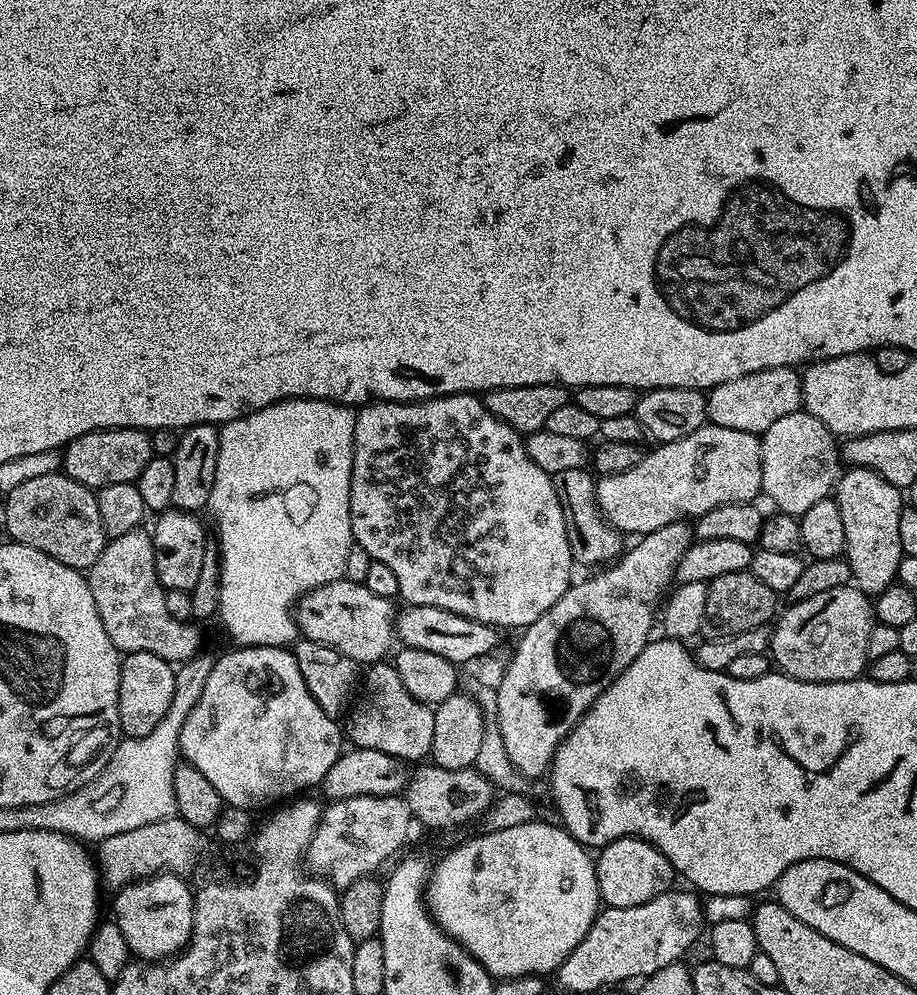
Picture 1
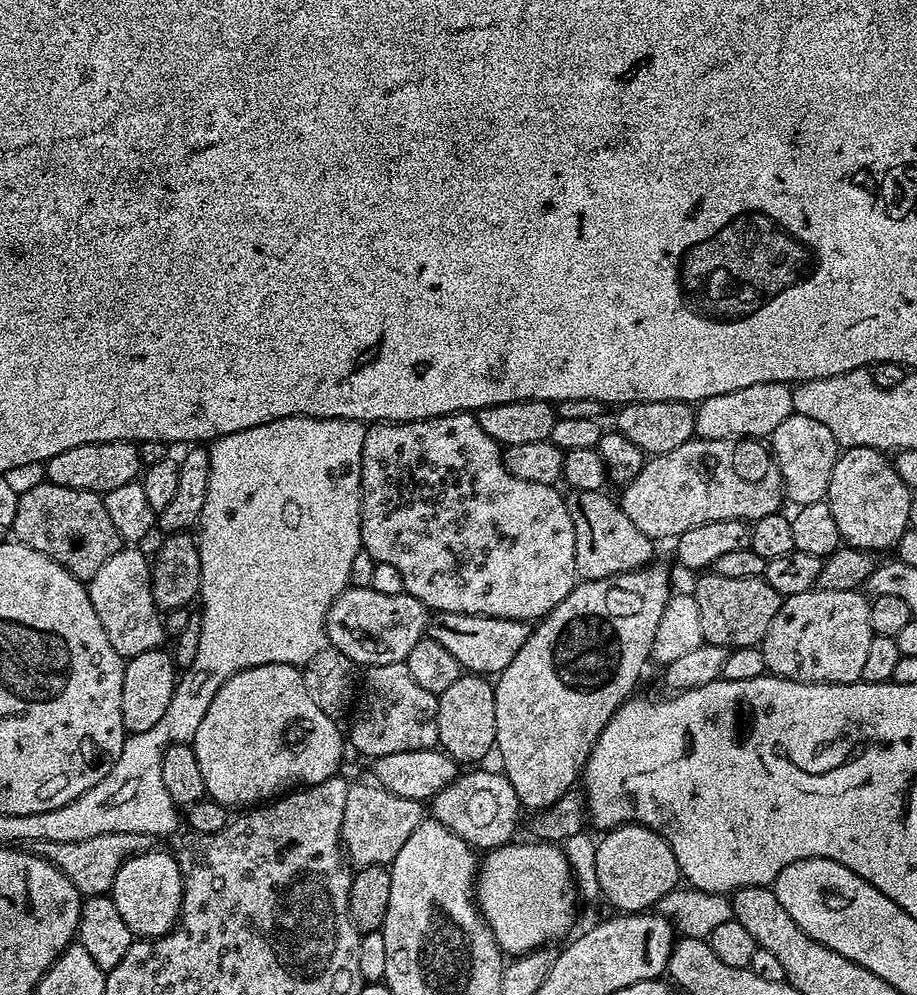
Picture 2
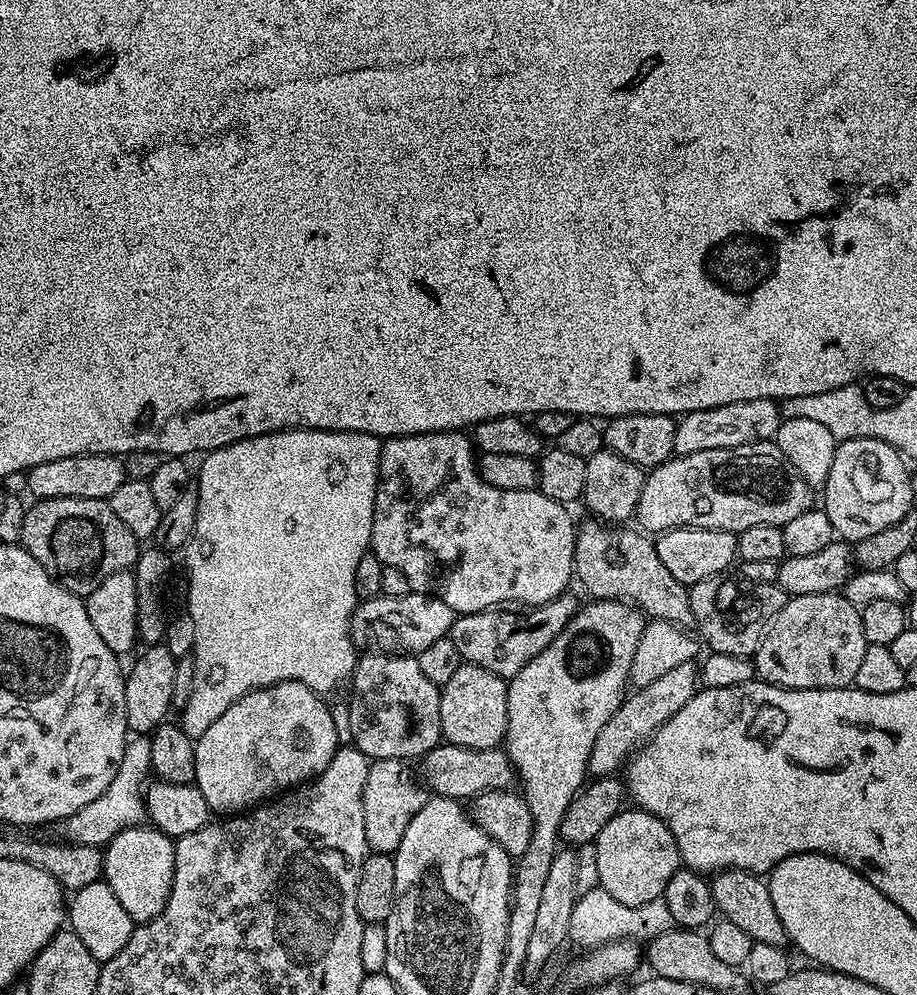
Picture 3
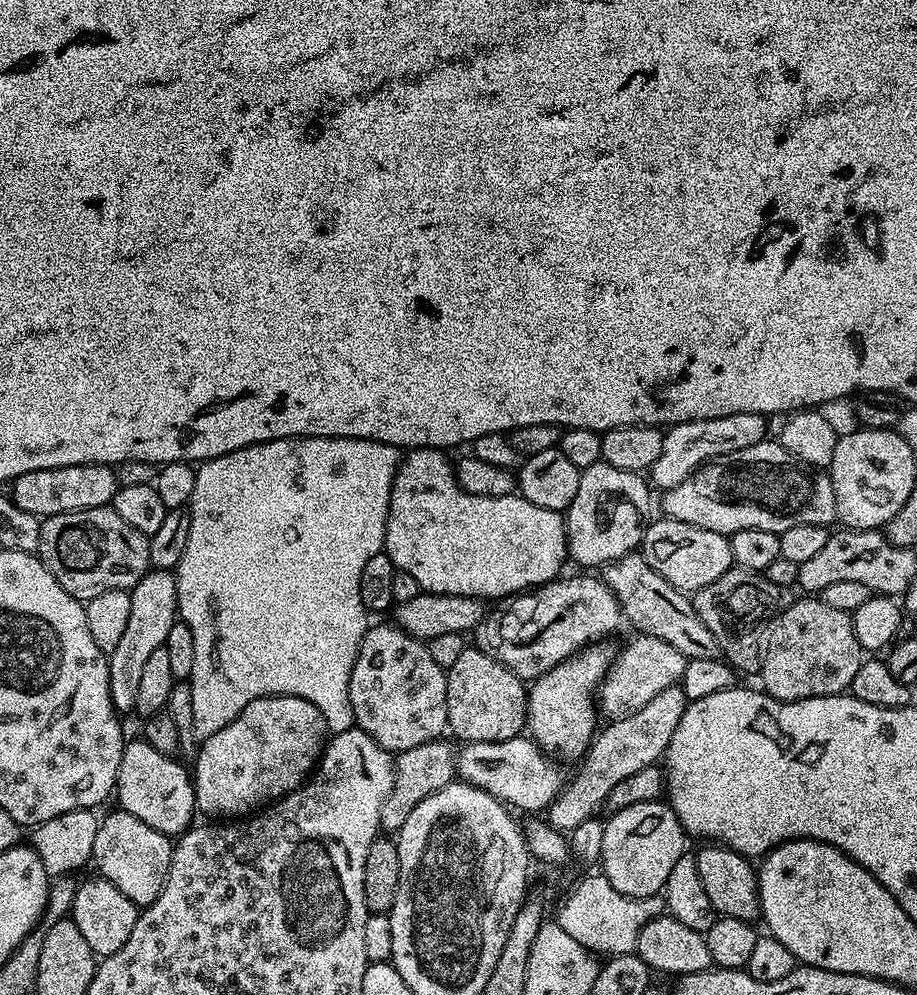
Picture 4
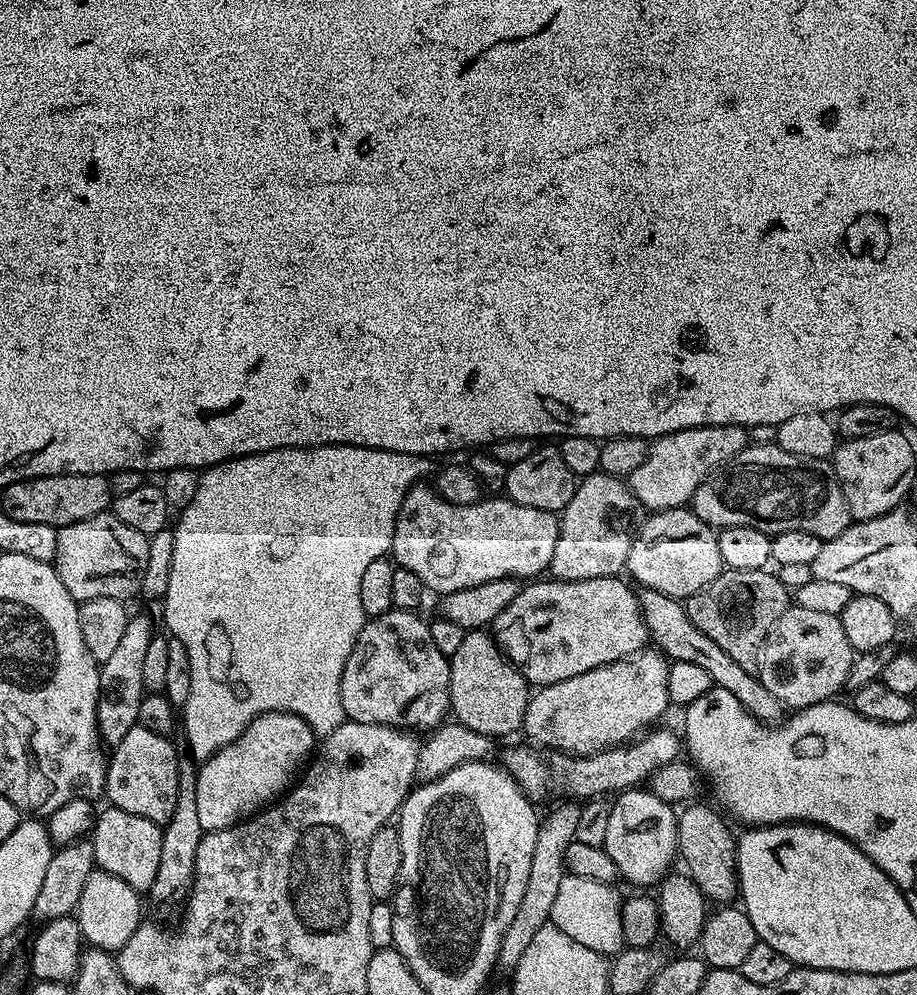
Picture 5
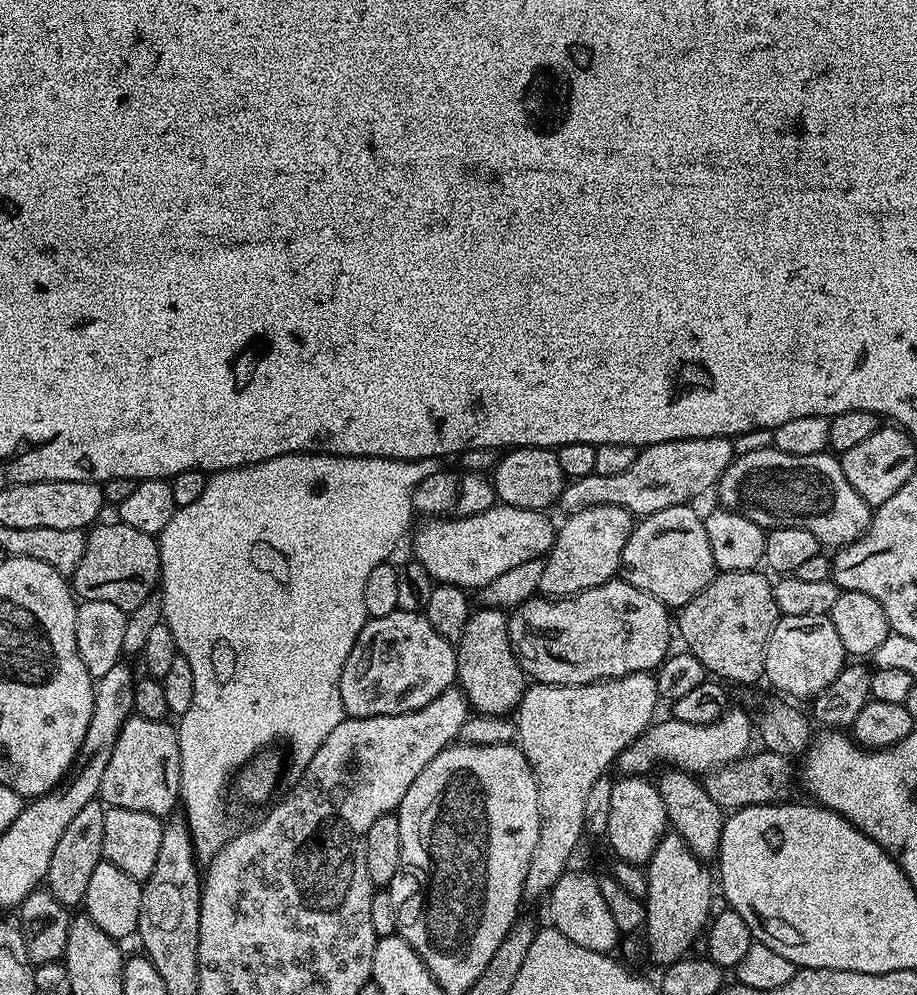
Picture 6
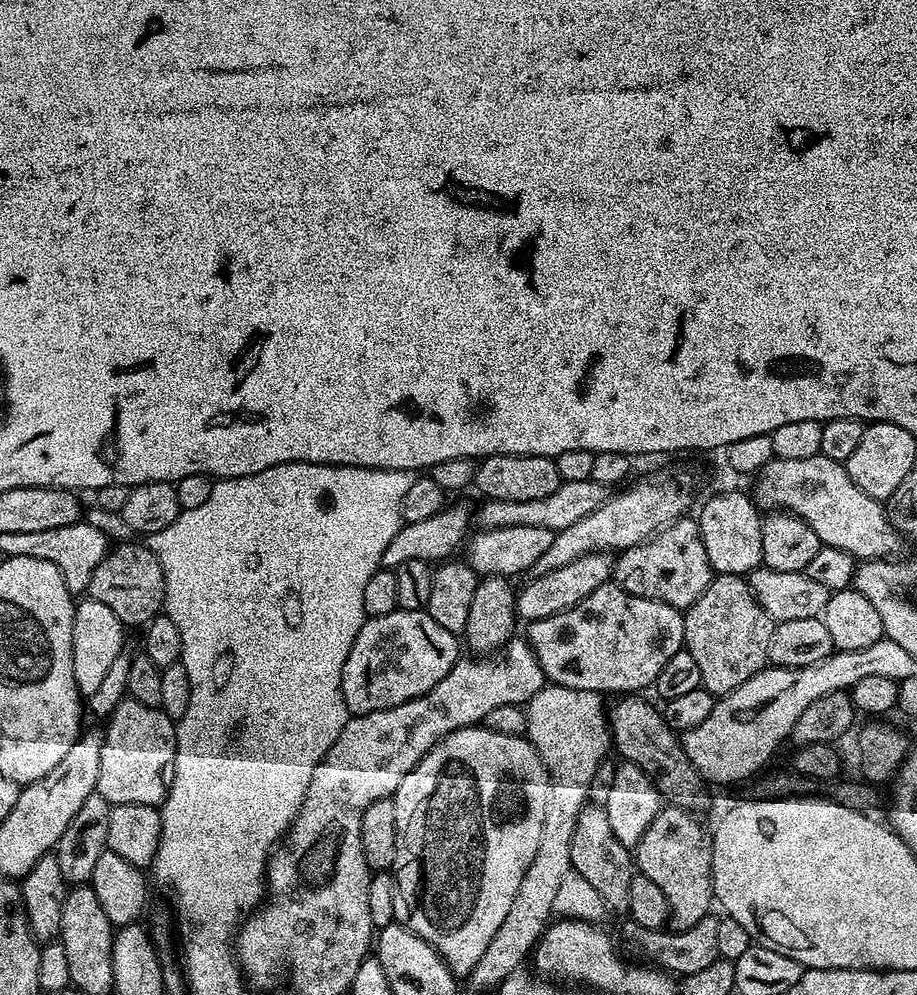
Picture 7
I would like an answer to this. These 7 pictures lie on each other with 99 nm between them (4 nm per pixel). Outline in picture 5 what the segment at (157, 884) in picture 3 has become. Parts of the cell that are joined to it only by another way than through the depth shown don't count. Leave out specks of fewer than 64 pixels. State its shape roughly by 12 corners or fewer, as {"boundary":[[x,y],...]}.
{"boundary":[[111,806],[90,833],[97,869],[147,893],[163,827]]}

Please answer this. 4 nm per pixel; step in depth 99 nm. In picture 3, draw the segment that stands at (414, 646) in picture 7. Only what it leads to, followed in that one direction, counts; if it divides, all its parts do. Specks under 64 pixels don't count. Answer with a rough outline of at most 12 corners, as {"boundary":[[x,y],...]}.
{"boundary":[[364,654],[351,743],[412,762],[437,744],[441,689],[412,654]]}

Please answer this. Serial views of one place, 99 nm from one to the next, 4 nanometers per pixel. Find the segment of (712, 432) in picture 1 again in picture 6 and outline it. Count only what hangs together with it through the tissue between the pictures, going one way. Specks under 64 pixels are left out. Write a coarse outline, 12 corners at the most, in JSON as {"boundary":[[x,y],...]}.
{"boundary":[[827,451],[735,457],[719,507],[839,550],[873,509]]}

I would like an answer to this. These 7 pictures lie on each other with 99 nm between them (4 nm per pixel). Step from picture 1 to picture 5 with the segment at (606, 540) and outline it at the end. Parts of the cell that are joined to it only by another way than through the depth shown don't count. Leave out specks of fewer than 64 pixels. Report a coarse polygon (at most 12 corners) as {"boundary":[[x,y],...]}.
{"boundary":[[639,597],[648,635],[669,661],[695,662],[756,720],[785,719],[784,703],[681,601]]}

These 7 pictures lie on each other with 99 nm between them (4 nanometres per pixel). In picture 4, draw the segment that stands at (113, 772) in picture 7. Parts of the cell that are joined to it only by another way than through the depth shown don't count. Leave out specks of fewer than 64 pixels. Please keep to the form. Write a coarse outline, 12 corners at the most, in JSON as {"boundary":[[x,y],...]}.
{"boundary":[[129,739],[114,789],[125,812],[179,837],[197,815],[179,759]]}

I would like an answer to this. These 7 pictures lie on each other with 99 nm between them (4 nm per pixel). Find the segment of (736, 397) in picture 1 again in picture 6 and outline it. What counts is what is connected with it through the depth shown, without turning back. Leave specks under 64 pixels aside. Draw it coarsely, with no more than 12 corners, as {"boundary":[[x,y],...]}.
{"boundary":[[726,436],[651,444],[622,474],[565,483],[559,507],[643,518],[692,504],[734,459]]}

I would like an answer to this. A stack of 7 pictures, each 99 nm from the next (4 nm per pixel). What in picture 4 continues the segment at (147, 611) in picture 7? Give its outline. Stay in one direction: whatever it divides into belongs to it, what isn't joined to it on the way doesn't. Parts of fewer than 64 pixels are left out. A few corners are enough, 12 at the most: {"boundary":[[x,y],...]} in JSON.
{"boundary":[[111,508],[40,522],[39,557],[75,600],[130,590],[149,537]]}

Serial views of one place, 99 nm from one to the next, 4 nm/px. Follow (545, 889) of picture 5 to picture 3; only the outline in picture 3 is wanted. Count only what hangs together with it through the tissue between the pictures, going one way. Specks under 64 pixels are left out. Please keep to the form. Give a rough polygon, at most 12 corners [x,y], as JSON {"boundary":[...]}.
{"boundary":[[674,666],[629,693],[591,747],[603,778],[696,695],[699,669]]}

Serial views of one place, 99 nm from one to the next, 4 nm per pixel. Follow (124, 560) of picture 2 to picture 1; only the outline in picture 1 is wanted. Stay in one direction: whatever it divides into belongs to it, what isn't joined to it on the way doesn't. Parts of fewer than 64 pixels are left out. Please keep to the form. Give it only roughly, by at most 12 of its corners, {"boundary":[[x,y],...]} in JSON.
{"boundary":[[111,537],[87,569],[120,653],[196,659],[199,627],[170,618],[153,537]]}

